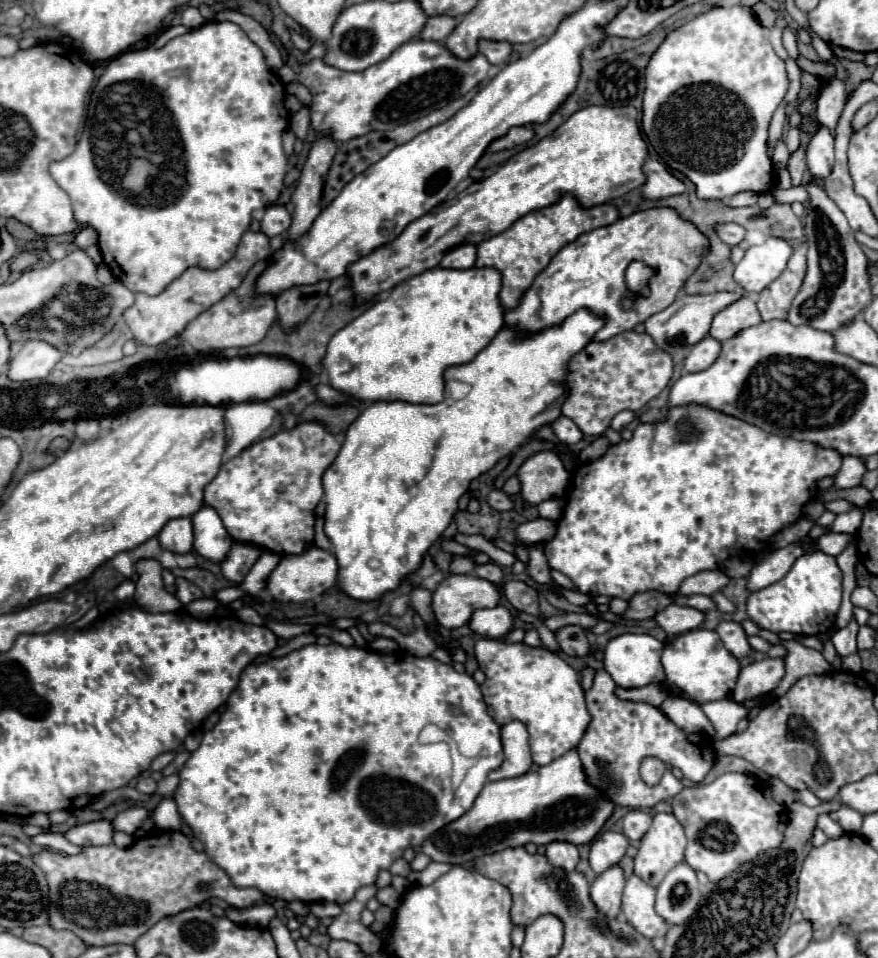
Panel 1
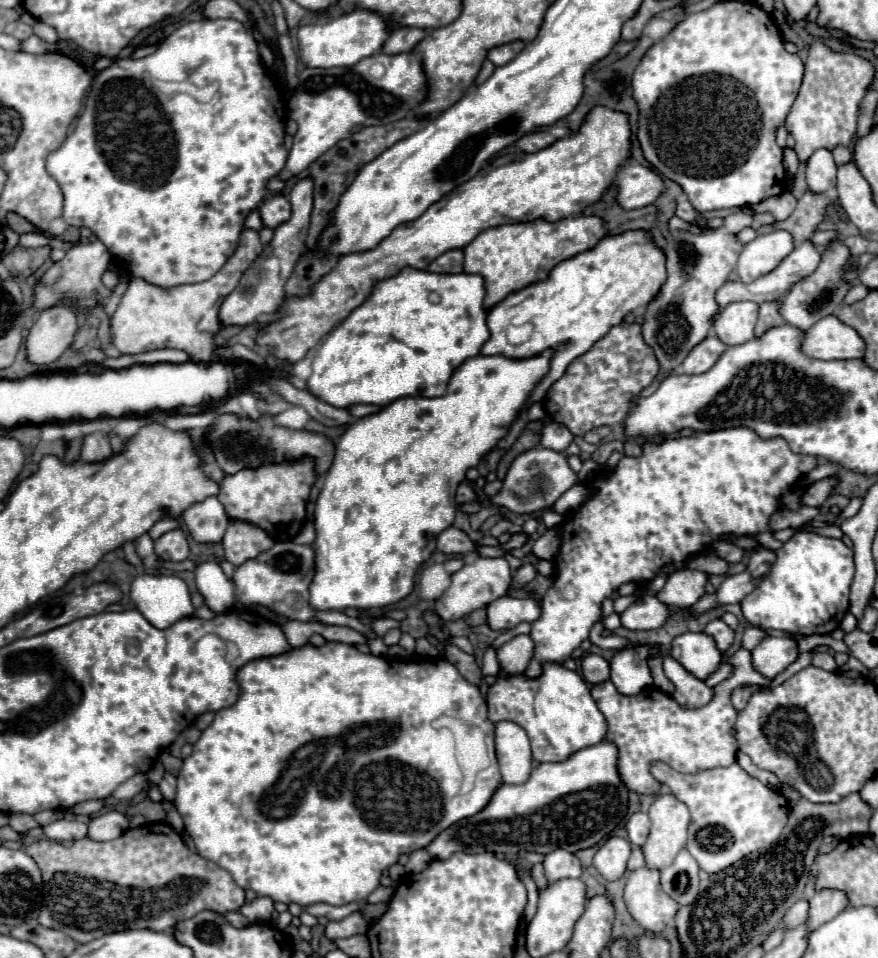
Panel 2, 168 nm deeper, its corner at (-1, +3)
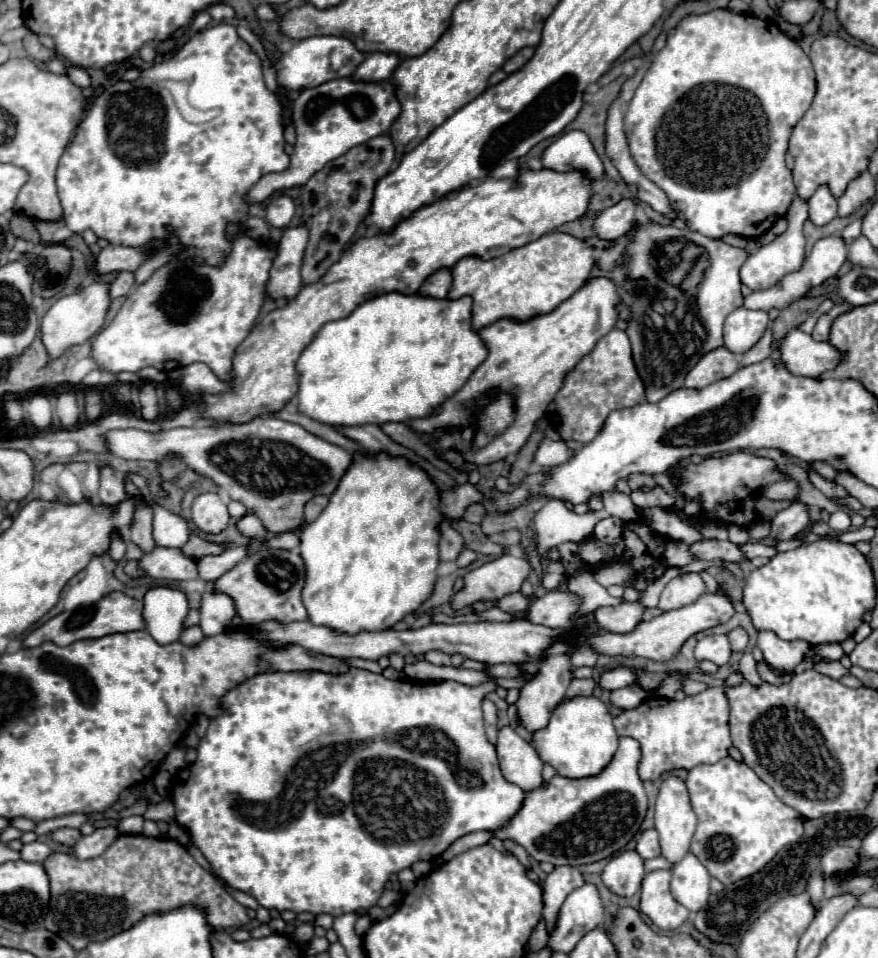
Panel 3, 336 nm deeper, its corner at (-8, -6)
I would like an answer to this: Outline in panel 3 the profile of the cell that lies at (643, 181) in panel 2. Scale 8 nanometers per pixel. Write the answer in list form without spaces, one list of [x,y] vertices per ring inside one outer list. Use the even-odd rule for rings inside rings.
[[[621,199],[619,203],[603,211],[595,221],[597,237],[619,239],[621,235],[625,235],[635,221],[635,209],[637,205],[633,203],[633,199]]]

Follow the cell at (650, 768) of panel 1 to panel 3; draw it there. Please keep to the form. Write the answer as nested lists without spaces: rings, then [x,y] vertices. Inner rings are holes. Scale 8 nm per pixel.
[[[731,757],[717,761],[715,765],[697,765],[687,775],[687,791],[691,799],[691,807],[699,819],[697,831],[691,841],[691,853],[707,867],[711,877],[719,879],[723,885],[731,885],[743,877],[749,877],[763,869],[779,849],[785,845],[797,843],[803,835],[803,817],[789,805],[785,805],[773,789],[757,777],[757,773],[745,763],[737,763]]]

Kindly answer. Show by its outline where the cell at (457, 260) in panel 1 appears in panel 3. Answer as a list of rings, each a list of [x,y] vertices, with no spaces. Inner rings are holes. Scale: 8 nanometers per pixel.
[[[447,267],[439,269],[435,275],[427,277],[427,281],[421,285],[419,293],[421,295],[431,295],[431,297],[447,297],[449,289],[451,289],[451,283],[453,283],[453,277],[451,277],[451,271]]]

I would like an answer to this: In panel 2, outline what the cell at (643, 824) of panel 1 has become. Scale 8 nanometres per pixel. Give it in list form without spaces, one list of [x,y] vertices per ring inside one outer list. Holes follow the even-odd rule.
[[[636,812],[630,816],[628,824],[626,824],[626,832],[628,832],[628,838],[632,844],[636,846],[644,846],[646,838],[648,838],[648,832],[650,832],[650,820],[644,812]]]

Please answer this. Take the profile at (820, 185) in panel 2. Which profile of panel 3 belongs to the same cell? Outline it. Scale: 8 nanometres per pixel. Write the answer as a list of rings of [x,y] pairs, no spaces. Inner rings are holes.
[[[821,185],[809,199],[809,219],[815,223],[815,225],[825,225],[829,223],[833,217],[837,215],[837,199],[835,195],[829,191],[829,185]]]

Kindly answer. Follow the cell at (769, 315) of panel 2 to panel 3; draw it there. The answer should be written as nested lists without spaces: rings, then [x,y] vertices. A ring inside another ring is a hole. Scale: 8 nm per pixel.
[[[767,329],[765,335],[741,357],[741,365],[763,361],[763,359],[767,359],[771,355],[771,351],[773,351],[773,331]]]

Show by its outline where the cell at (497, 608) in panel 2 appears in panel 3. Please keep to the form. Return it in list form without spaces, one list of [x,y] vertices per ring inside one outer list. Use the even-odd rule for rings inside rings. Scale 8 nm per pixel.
[[[555,589],[535,599],[531,607],[523,613],[523,617],[525,621],[535,623],[535,625],[545,625],[551,629],[565,629],[569,627],[571,615],[577,611],[579,603],[581,603],[579,595],[567,589]]]

